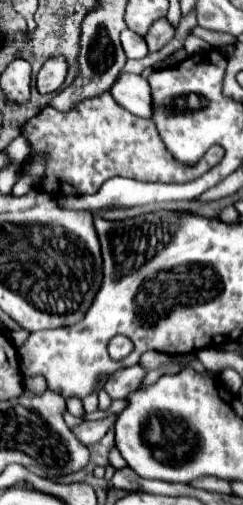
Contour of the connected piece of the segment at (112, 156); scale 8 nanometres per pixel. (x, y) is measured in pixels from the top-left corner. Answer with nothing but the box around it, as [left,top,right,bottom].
[22,92,224,196]

